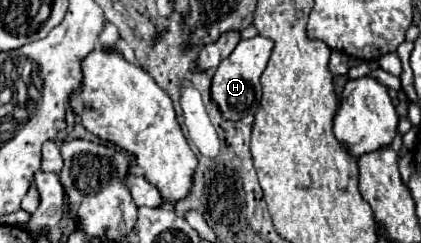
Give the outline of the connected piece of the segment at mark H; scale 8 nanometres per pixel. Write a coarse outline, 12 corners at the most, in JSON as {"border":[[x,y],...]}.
{"border":[[267,37],[241,39],[213,75],[211,97],[225,119],[251,121]]}

